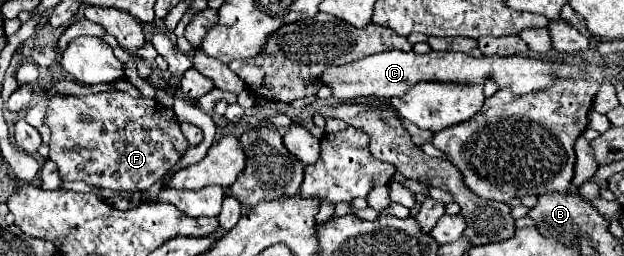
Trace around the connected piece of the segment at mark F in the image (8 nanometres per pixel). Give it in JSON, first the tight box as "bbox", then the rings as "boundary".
{"bbox":[45,91,189,191],"boundary":[[[121,91],[109,93],[89,93],[89,95],[69,95],[55,97],[47,109],[45,123],[51,129],[49,159],[59,167],[59,177],[63,181],[85,181],[95,187],[107,187],[113,191],[145,191],[155,181],[159,181],[189,147],[175,113],[171,109],[159,109],[149,99],[135,99]]]}

